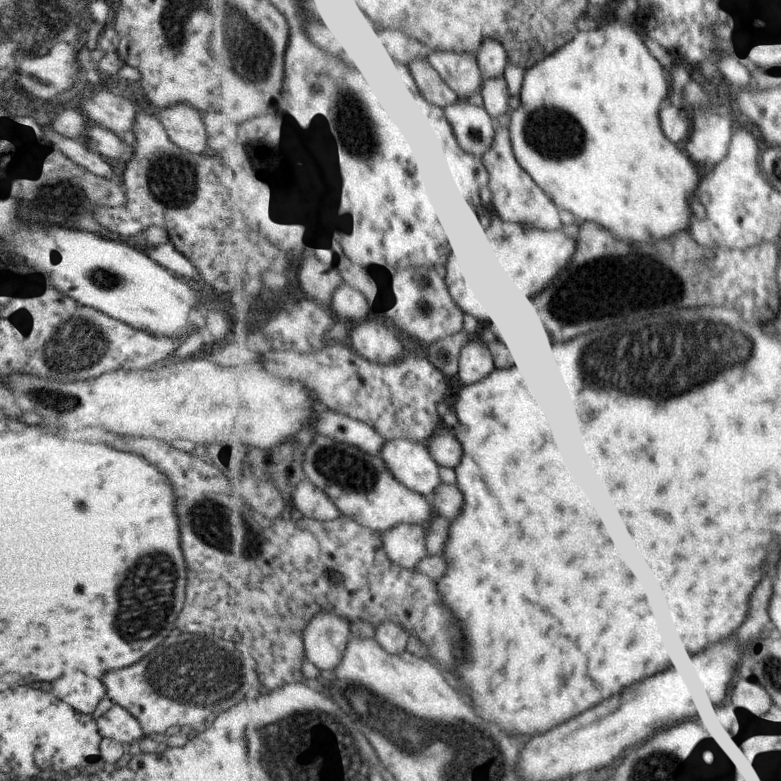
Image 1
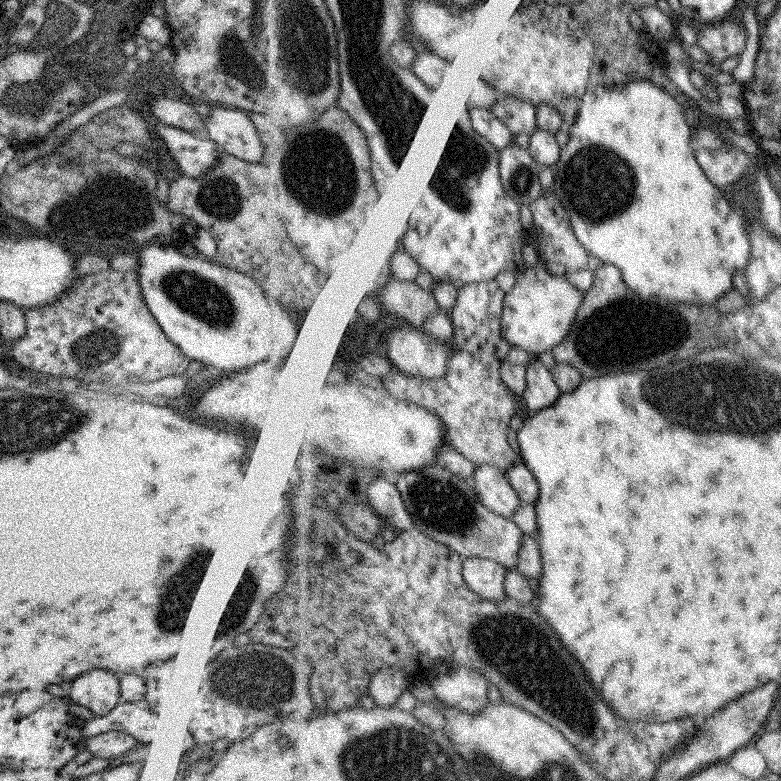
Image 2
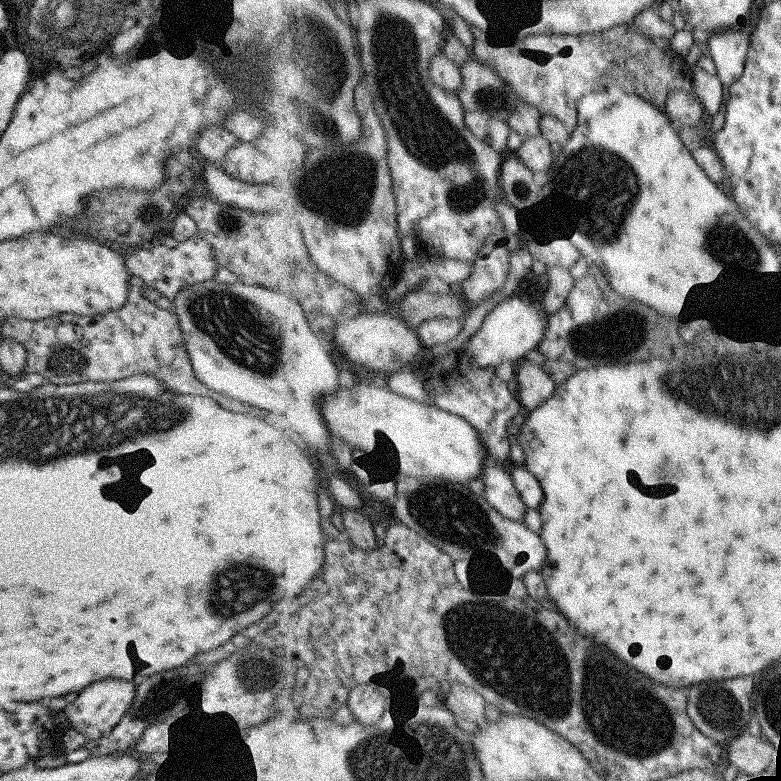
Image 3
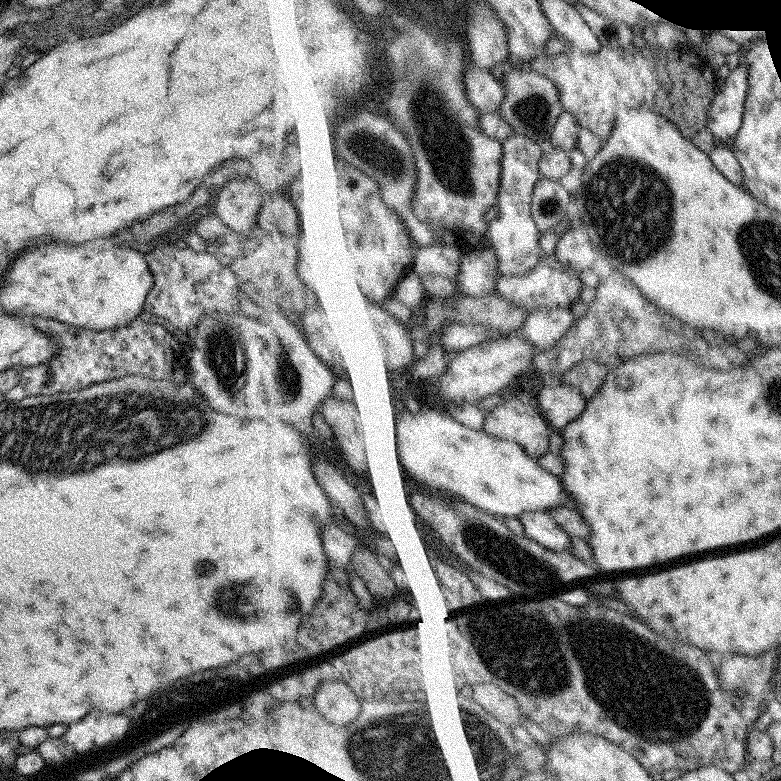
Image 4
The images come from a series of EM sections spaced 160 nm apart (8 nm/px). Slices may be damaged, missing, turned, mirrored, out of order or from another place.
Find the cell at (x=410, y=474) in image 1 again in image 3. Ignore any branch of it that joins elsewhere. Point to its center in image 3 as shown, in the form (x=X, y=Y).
(x=499, y=488)

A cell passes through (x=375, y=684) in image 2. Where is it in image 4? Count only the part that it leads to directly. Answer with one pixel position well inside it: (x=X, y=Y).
(x=337, y=702)

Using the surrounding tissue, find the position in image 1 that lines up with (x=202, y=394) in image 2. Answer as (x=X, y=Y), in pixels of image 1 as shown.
(x=167, y=399)

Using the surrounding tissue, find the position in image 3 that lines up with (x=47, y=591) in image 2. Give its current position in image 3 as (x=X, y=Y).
(x=59, y=597)

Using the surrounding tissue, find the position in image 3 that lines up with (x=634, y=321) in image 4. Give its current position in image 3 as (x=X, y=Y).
(x=606, y=317)

